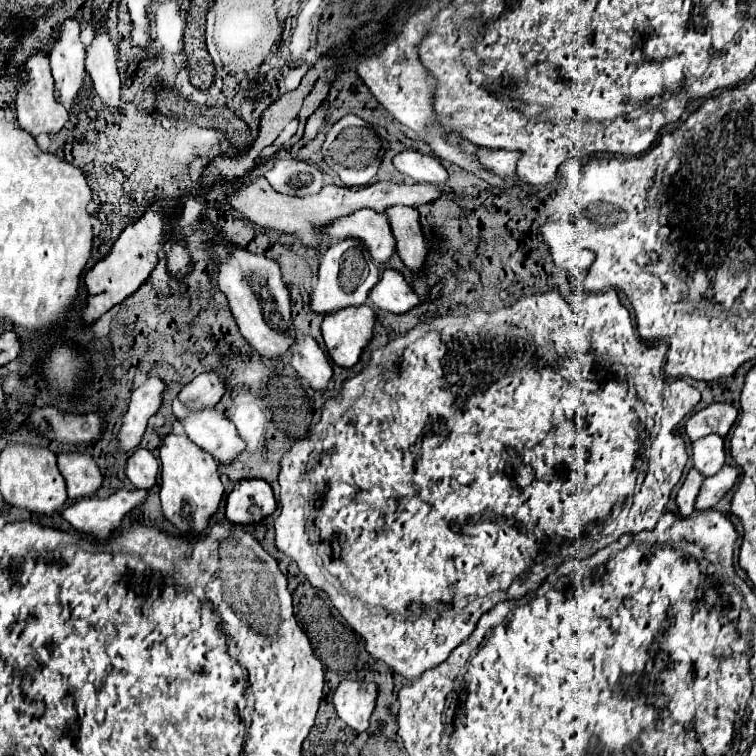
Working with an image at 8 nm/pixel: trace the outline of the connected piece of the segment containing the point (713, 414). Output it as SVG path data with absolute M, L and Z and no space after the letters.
M713 403L695 415L691 415L685 423L685 433L691 441L701 439L705 435L721 435L725 437L731 429L731 425L737 419L737 409L727 403Z

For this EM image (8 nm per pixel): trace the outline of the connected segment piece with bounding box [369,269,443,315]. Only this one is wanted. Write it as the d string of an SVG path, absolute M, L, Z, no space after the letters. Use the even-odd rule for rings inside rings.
M387 269L383 275L381 275L381 281L373 287L369 299L371 303L377 307L377 309L383 309L383 311L389 311L389 313L407 313L409 309L425 303L425 301L435 301L439 299L441 295L441 287L443 283L437 283L429 289L429 297L423 299L419 297L409 285L407 281L403 279L401 273L393 271L393 269Z

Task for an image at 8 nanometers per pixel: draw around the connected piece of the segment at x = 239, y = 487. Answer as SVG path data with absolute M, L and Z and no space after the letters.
M241 479L225 499L231 523L257 523L275 511L271 485L261 479Z

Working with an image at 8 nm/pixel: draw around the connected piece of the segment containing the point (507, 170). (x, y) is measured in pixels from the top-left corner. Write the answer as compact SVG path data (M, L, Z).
M465 143L465 149L475 151L479 155L479 161L489 167L491 171L495 171L497 175L505 175L511 177L515 173L515 163L517 163L517 151L493 151L493 149L477 149L477 147L469 147L469 143Z

